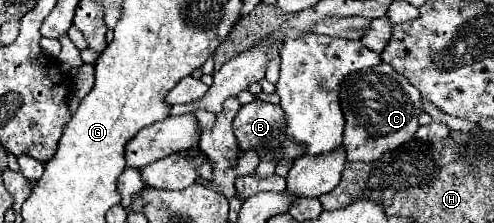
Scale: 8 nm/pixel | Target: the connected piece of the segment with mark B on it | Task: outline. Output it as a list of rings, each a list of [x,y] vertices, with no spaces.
[[[253,100],[241,106],[233,120],[233,134],[237,136],[241,150],[259,150],[261,158],[275,158],[275,162],[293,162],[301,156],[301,146],[297,146],[297,142],[289,142],[285,134],[283,110],[265,100]]]

